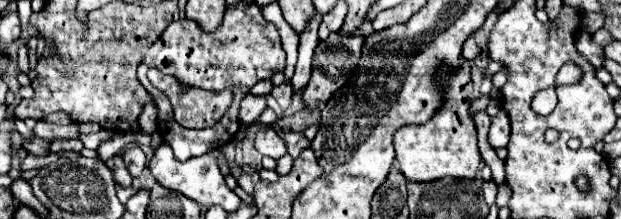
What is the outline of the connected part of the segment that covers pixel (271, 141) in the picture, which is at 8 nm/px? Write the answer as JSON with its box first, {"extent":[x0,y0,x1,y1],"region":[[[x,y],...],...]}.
{"extent":[255,128,287,158],"region":[[[263,128],[257,132],[255,138],[255,148],[263,154],[263,156],[271,156],[271,158],[281,158],[283,154],[287,154],[285,142],[281,140],[281,136],[273,130],[273,128]]]}

